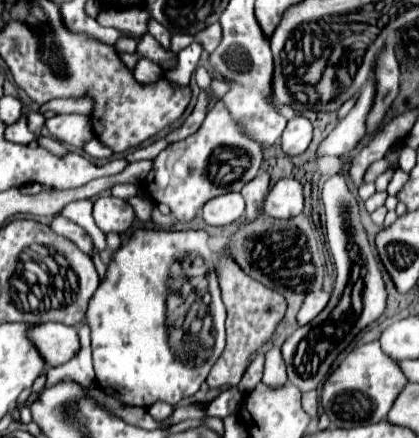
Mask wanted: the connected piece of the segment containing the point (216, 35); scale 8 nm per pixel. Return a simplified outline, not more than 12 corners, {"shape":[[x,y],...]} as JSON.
{"shape":[[219,23],[209,25],[195,39],[207,53],[215,51],[221,39]]}

